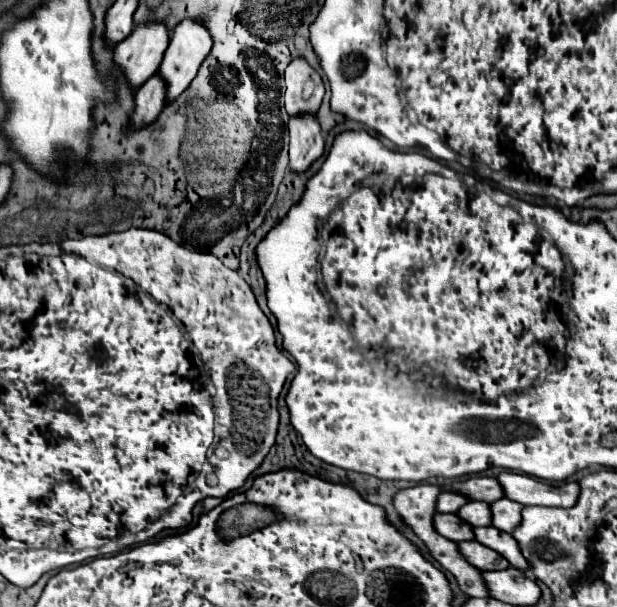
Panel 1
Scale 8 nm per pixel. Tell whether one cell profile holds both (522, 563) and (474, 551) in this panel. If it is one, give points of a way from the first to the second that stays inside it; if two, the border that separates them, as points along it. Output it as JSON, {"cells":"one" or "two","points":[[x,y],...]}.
{"cells":"two","points":[[473,538],[481,544],[500,552],[501,556],[504,556],[511,563],[511,567]]}

